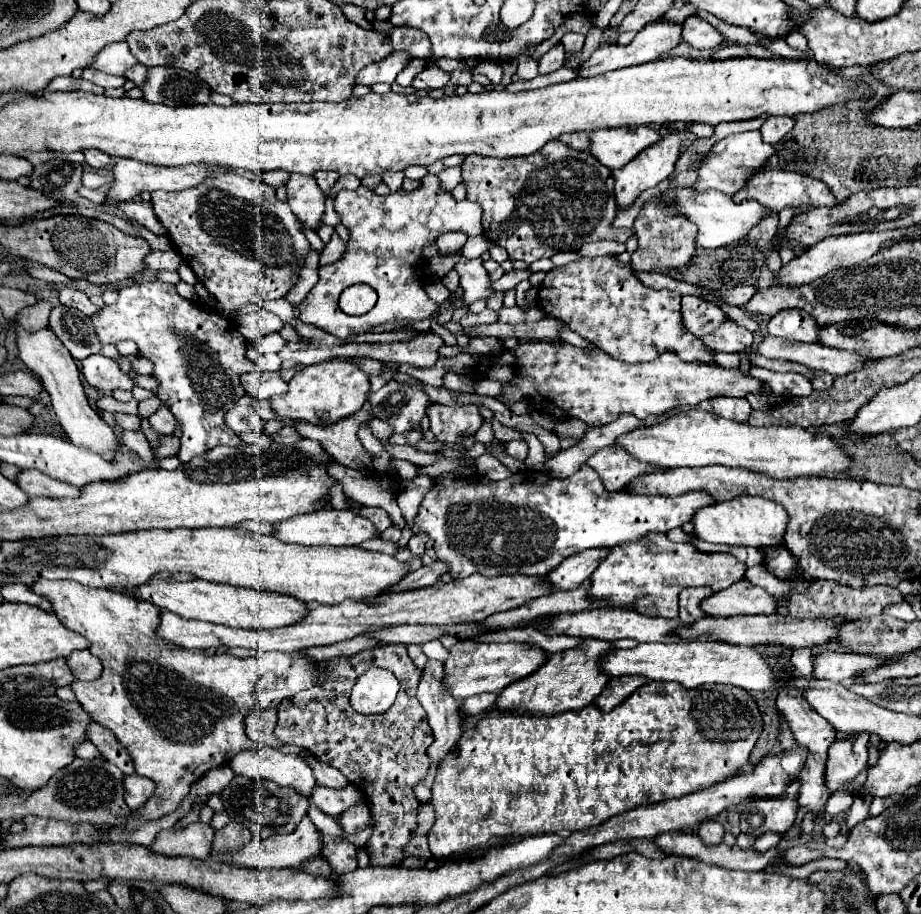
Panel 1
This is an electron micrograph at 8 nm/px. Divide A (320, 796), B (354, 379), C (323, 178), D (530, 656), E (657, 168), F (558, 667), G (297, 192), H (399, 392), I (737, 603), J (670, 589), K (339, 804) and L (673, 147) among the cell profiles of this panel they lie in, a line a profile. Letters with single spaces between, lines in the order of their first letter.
A K
B
C
D
E L
F
G
H
I
J

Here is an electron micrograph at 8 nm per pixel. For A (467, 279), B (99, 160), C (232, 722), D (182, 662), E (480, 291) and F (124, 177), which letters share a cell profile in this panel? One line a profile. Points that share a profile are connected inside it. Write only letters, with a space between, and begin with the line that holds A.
A E
B
C D
F

